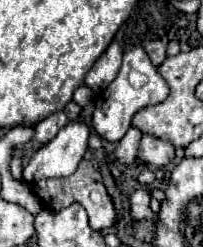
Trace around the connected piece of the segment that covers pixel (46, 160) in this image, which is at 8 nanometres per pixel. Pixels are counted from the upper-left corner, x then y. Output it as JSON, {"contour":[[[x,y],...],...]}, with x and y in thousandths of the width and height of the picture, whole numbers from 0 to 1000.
{"contour":[[[340,494],[222,591],[202,591],[113,680],[113,737],[163,745],[192,721],[350,713],[379,688],[438,591],[448,518],[419,494]]]}

